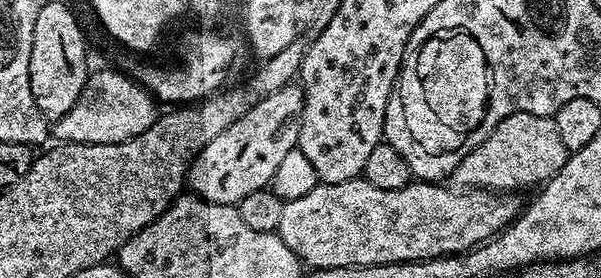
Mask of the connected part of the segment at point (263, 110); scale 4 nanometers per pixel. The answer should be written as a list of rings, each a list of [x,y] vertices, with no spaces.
[[[297,83],[267,95],[267,99],[263,99],[258,105],[251,107],[251,111],[247,111],[247,115],[243,115],[243,119],[231,123],[231,127],[227,127],[227,131],[222,131],[217,138],[211,139],[211,143],[207,143],[207,147],[203,147],[203,151],[199,151],[199,155],[189,166],[188,188],[204,201],[220,205],[236,205],[245,196],[251,195],[251,191],[266,188],[272,182],[279,162],[287,156],[287,151],[297,148],[304,106],[305,90]]]

